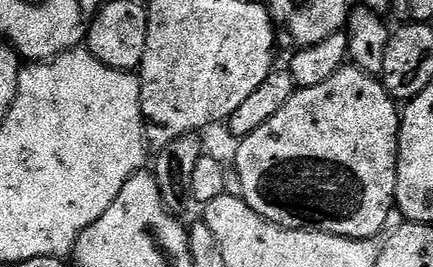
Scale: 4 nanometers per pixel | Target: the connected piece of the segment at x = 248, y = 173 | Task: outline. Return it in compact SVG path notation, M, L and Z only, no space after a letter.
M355 66L340 68L324 82L318 82L318 86L293 92L270 122L262 122L254 134L239 141L240 149L236 152L239 195L261 218L279 228L325 232L329 238L341 236L344 242L379 237L396 202L401 115L397 101L375 75Z

